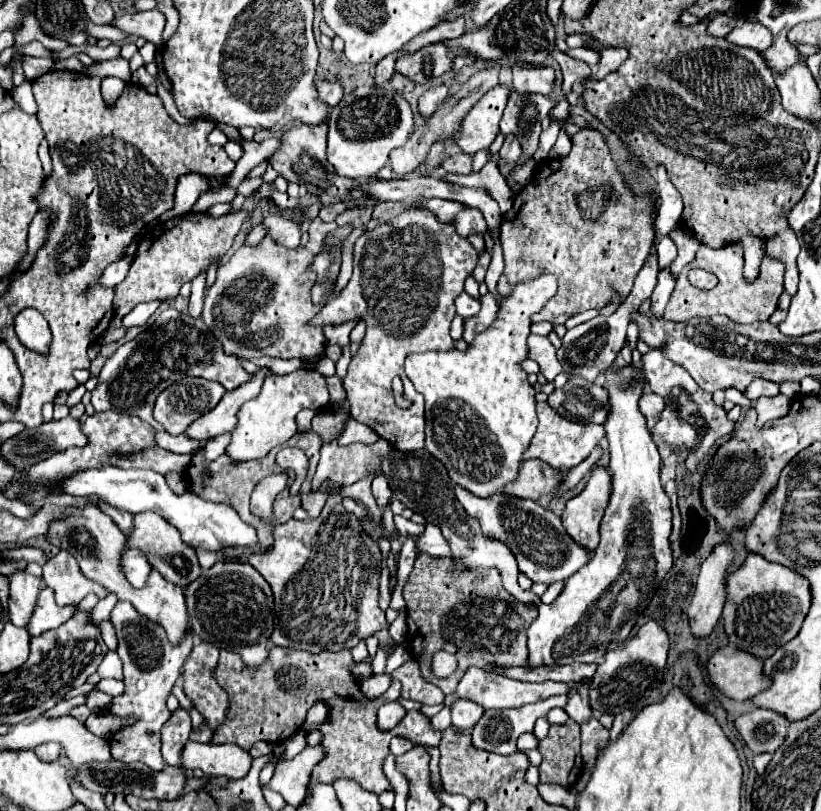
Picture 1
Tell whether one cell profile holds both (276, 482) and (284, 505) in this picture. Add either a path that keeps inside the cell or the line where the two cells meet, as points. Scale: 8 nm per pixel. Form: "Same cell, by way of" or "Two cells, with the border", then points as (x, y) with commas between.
Two cells, with the border (274, 523), (274, 501), (276, 500), (278, 494), (283, 491)

